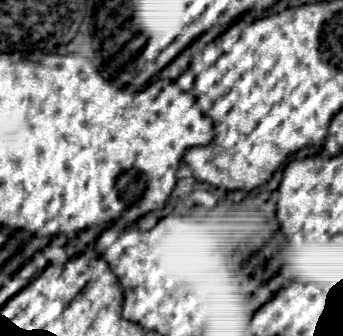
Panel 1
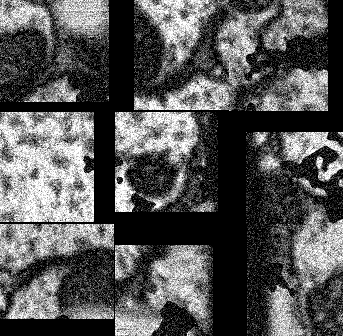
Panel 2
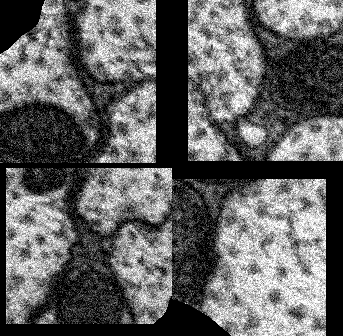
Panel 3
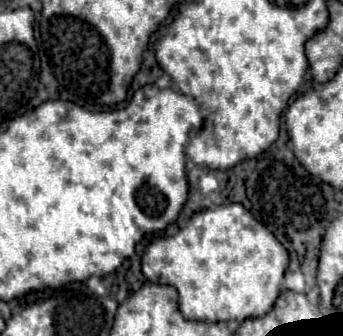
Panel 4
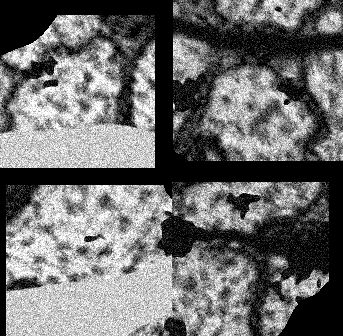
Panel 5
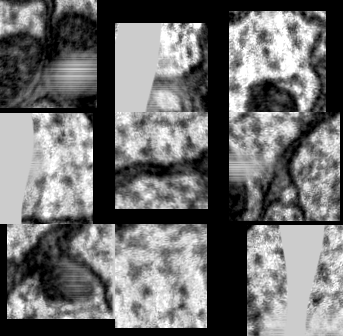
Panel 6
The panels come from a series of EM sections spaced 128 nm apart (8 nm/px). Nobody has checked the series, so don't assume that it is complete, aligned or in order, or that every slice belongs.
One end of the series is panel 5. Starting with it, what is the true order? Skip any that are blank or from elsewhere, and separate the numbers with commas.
5, 2, 3, 4, 1, 6

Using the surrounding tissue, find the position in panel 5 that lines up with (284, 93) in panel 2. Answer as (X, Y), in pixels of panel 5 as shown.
(278, 139)

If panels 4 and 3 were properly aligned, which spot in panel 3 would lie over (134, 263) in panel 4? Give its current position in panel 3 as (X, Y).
(92, 227)

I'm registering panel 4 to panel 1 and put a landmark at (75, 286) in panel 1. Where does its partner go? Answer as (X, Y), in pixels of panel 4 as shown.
(155, 319)

